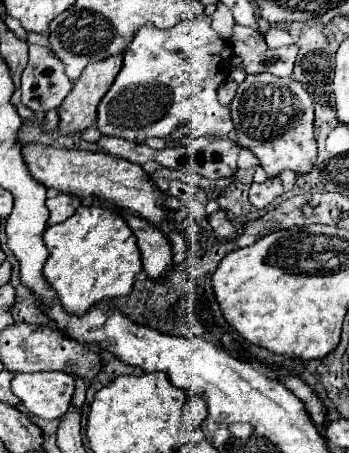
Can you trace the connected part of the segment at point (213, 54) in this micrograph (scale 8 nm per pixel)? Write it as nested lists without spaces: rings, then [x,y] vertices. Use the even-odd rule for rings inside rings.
[[[199,16],[183,20],[169,30],[159,30],[153,24],[143,24],[135,32],[131,44],[125,50],[123,68],[117,74],[109,92],[101,98],[97,108],[97,122],[101,134],[119,136],[131,142],[145,142],[147,138],[171,138],[175,144],[191,144],[201,136],[213,136],[221,140],[235,140],[235,126],[231,122],[229,108],[217,100],[217,88],[225,82],[225,64],[231,64],[231,48],[211,28],[211,16]]]

